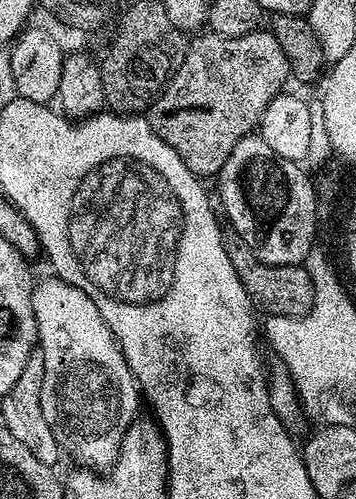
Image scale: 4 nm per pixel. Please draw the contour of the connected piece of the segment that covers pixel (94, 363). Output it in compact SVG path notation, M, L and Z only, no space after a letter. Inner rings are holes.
M49 277L35 282L32 293L32 313L38 326L38 342L44 357L44 385L40 389L40 409L44 409L44 421L56 437L59 448L74 459L79 459L86 469L113 468L118 452L126 441L131 425L139 418L140 392L132 369L118 347L112 329L100 317L100 309L80 289L68 285L62 279Z

